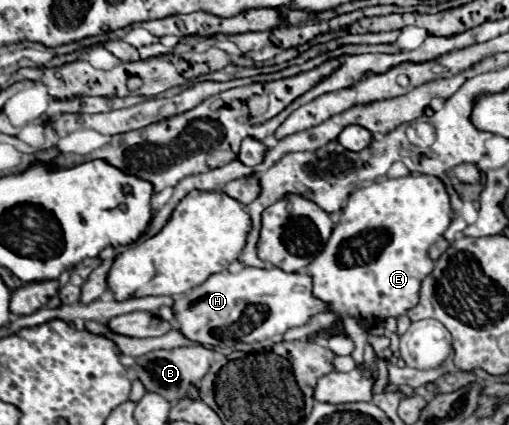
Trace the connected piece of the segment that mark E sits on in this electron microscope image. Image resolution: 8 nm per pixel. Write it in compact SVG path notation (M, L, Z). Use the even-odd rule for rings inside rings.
M410 174L410 176L402 176L402 178L384 178L384 180L378 180L378 182L372 182L368 186L362 186L362 188L356 188L346 206L342 208L342 218L340 218L340 224L334 228L326 248L308 264L308 272L314 280L314 296L318 296L320 300L326 300L330 304L332 310L336 310L342 316L350 314L354 316L358 322L360 322L360 316L362 316L362 322L364 322L364 328L370 330L372 326L376 326L378 322L384 322L388 316L400 316L400 314L406 314L408 308L416 306L418 302L418 290L420 290L420 282L432 272L434 268L434 262L428 258L428 248L438 240L442 238L442 234L448 230L448 226L452 224L452 204L450 204L450 196L446 192L446 186L444 182L438 178L438 176L426 176L426 174Z

